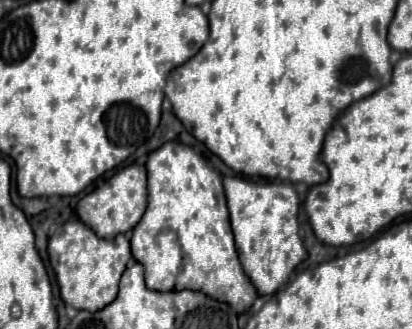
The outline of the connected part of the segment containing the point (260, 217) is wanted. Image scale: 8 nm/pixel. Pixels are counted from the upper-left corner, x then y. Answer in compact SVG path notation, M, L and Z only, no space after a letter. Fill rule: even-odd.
M225 176L223 186L227 194L239 262L259 294L273 294L277 292L277 288L287 284L289 274L295 270L295 266L307 258L297 224L297 192L289 182L263 184L241 176Z

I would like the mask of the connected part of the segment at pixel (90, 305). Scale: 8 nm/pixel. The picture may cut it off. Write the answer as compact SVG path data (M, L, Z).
M79 220L65 222L61 228L57 228L49 238L47 252L63 302L87 312L97 312L117 298L119 278L131 260L129 238L125 234L117 234L115 238L99 238Z

